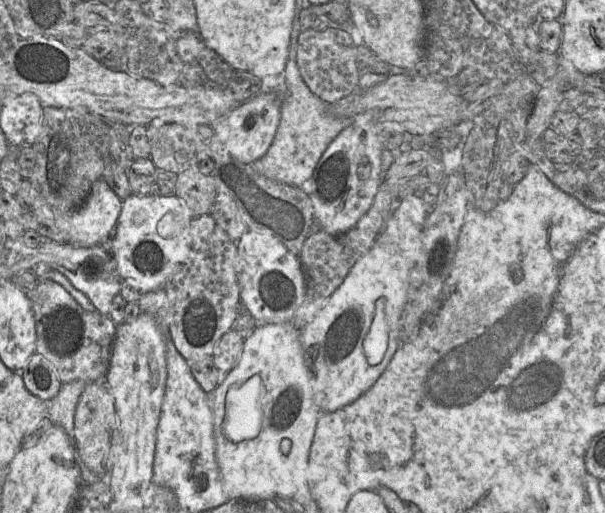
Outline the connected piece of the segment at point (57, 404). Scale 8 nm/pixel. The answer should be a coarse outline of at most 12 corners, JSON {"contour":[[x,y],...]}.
{"contour":[[86,382],[62,384],[48,417],[74,442],[74,415]]}

